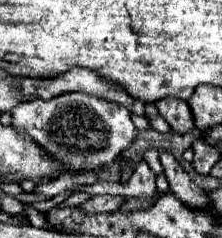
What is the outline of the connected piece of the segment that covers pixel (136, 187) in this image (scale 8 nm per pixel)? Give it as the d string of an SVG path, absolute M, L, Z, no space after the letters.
M142 159L138 163L138 167L134 169L132 177L128 179L128 183L110 183L110 181L96 181L90 187L80 187L80 191L86 191L90 195L100 195L100 193L108 193L108 195L122 195L122 197L138 197L138 199L150 199L156 195L156 175L150 169L150 165Z

